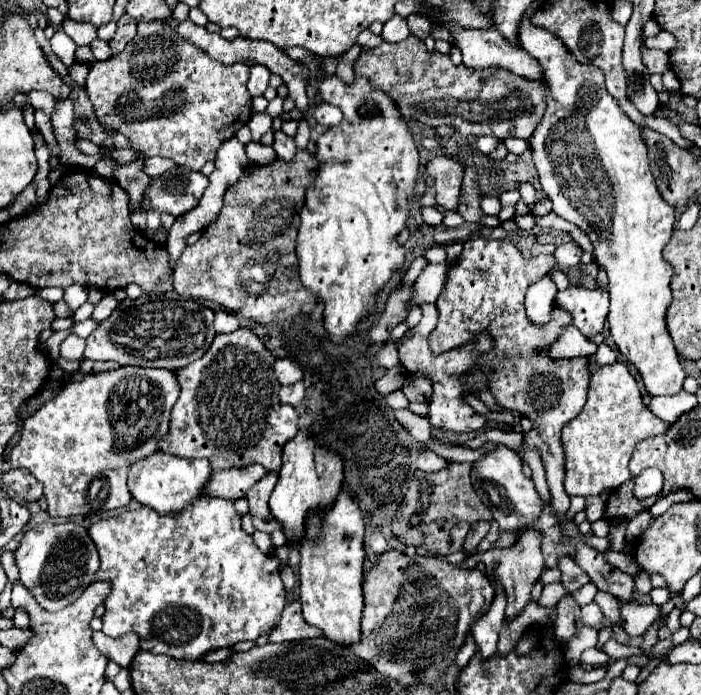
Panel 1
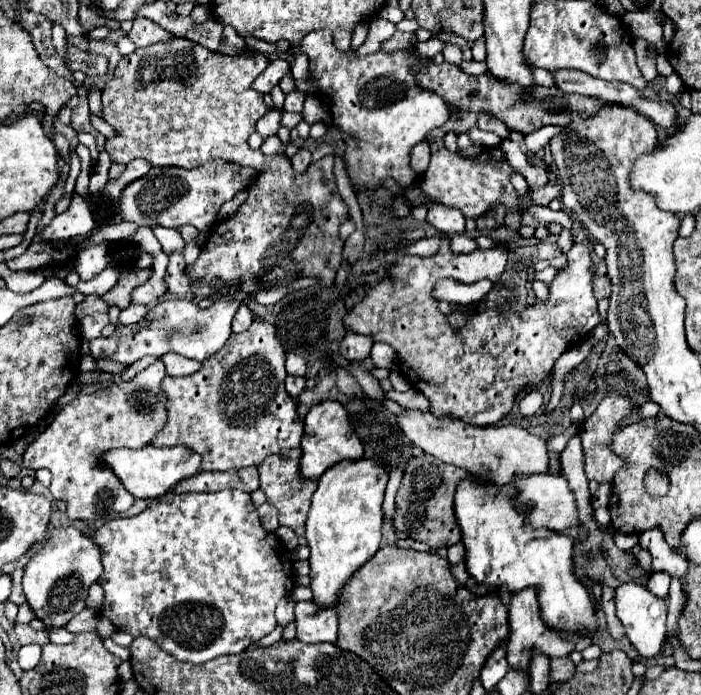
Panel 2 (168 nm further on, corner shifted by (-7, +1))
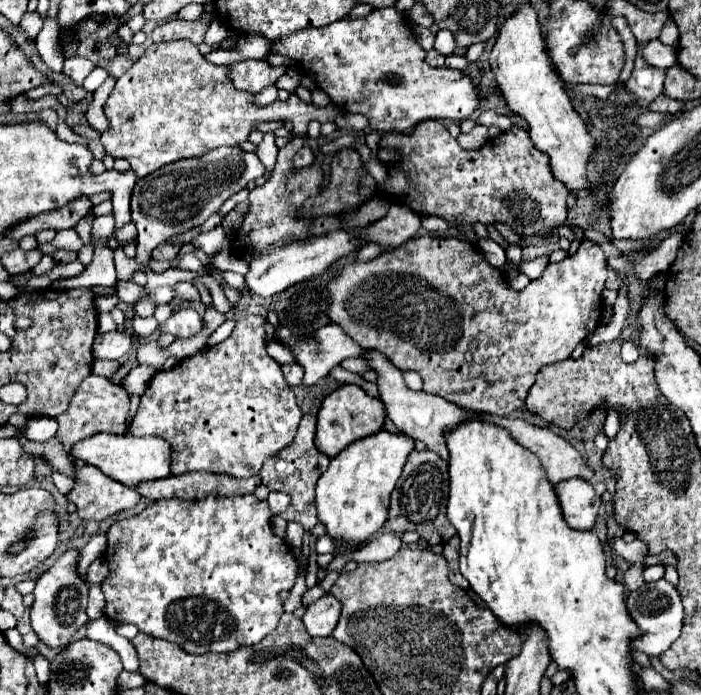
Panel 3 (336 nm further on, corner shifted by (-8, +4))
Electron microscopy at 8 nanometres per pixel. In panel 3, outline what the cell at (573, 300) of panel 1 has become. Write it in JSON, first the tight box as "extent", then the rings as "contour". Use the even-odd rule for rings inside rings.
{"extent":[328,236,606,416],"contour":[[[418,236],[418,238],[412,238],[408,240],[406,244],[402,244],[400,248],[394,248],[394,250],[388,250],[384,254],[380,254],[378,258],[370,260],[370,262],[362,262],[362,264],[352,264],[352,266],[346,266],[340,274],[336,274],[336,278],[328,284],[328,290],[332,294],[332,306],[330,306],[330,320],[338,326],[344,328],[344,332],[362,348],[374,348],[378,352],[382,352],[396,368],[400,370],[414,370],[422,376],[422,382],[424,382],[424,392],[428,394],[436,394],[436,396],[442,396],[444,400],[448,402],[454,402],[458,404],[460,408],[464,410],[470,410],[470,412],[488,412],[488,414],[496,414],[496,416],[508,416],[510,412],[518,410],[524,406],[524,400],[526,400],[526,394],[530,390],[530,386],[534,384],[536,380],[536,374],[540,372],[540,368],[544,368],[546,364],[554,364],[554,362],[560,362],[560,360],[566,360],[570,358],[572,350],[582,344],[598,326],[598,320],[600,320],[600,314],[602,314],[602,298],[600,298],[600,292],[604,288],[604,282],[606,282],[606,258],[604,258],[604,250],[600,244],[596,242],[590,242],[590,240],[584,240],[576,254],[564,258],[562,262],[554,262],[554,264],[548,264],[546,270],[542,272],[540,278],[532,280],[524,290],[520,292],[514,292],[508,288],[506,280],[502,278],[500,270],[490,266],[484,256],[478,252],[478,248],[468,242],[468,240],[460,240],[460,238],[430,238],[430,236]]]}

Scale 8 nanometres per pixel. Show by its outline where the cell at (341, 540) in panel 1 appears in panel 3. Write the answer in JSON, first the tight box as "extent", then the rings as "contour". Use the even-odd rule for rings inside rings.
{"extent":[316,430,414,554],"contour":[[[386,430],[356,440],[332,458],[328,470],[316,484],[316,510],[318,522],[326,526],[326,536],[340,538],[342,546],[338,554],[360,550],[382,528],[388,518],[390,494],[408,454],[414,448],[414,440],[404,434],[390,434]]]}

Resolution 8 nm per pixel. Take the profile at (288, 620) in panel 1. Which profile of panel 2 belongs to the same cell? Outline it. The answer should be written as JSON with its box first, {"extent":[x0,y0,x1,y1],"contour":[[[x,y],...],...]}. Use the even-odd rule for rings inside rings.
{"extent":[295,601,338,643],"contour":[[[299,601],[295,605],[297,639],[303,643],[335,643],[338,615],[335,609],[321,609],[317,603]]]}

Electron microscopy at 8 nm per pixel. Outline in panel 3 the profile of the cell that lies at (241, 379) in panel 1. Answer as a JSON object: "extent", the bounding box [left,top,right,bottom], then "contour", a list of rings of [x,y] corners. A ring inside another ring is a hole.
{"extent":[130,316,302,478],"contour":[[[246,316],[236,322],[236,328],[224,342],[204,348],[194,358],[178,362],[168,372],[156,372],[146,392],[140,396],[130,432],[134,436],[164,438],[174,452],[172,474],[204,470],[250,478],[260,472],[268,456],[274,456],[294,440],[300,420],[302,410],[280,372],[280,364],[266,354],[266,318]]]}

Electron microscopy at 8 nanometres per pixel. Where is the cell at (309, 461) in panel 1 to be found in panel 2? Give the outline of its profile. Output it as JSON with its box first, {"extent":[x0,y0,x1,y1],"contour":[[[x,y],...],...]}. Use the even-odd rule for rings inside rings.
{"extent":[301,401,363,479],"contour":[[[323,401],[311,407],[311,411],[305,417],[305,433],[301,439],[301,447],[301,475],[305,479],[319,479],[331,465],[343,459],[359,459],[363,455],[363,443],[349,423],[349,413],[337,401]]]}

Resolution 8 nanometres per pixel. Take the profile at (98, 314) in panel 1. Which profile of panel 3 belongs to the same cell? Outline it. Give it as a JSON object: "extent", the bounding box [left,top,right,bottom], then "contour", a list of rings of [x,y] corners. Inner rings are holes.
{"extent":[174,282,200,302],"contour":[[[190,282],[174,284],[174,298],[188,300],[188,302],[200,302],[200,294],[198,294],[198,290]]]}

